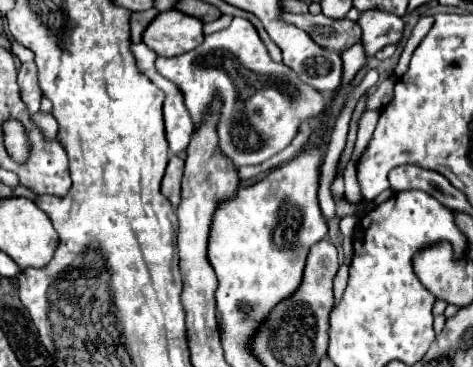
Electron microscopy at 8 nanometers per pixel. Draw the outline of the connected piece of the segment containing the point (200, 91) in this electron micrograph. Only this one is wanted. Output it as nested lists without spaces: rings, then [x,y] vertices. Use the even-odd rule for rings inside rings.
[[[234,17],[230,29],[222,29],[212,35],[206,35],[204,45],[178,57],[156,59],[156,53],[150,51],[144,43],[132,45],[130,51],[136,59],[138,69],[166,95],[164,127],[166,127],[166,141],[172,153],[180,153],[188,147],[192,137],[192,123],[194,127],[200,127],[200,123],[206,117],[204,113],[210,111],[208,109],[210,103],[220,101],[222,107],[220,107],[218,137],[220,137],[222,153],[234,165],[264,163],[266,159],[286,149],[298,131],[298,123],[302,119],[320,115],[324,103],[330,99],[330,95],[322,95],[318,91],[312,91],[312,87],[300,83],[296,73],[286,65],[274,63],[252,23],[242,17]],[[154,59],[156,59],[156,71],[154,71]],[[174,85],[182,91],[184,103]],[[188,113],[192,121],[188,119]]]

